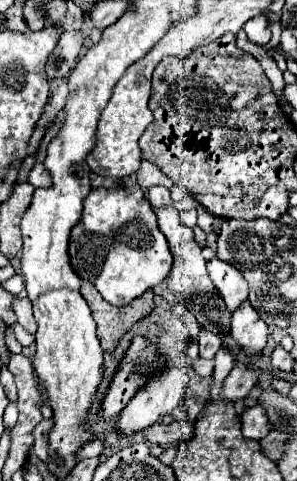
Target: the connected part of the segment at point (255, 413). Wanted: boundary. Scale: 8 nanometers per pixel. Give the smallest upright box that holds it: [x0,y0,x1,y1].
[240,405,270,441]

